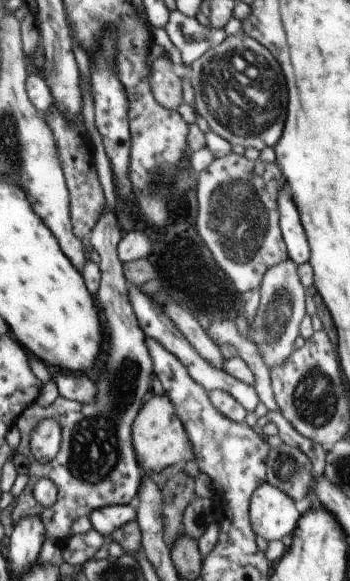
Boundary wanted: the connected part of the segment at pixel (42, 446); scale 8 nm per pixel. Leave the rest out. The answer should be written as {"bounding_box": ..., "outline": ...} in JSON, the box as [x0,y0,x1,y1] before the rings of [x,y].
{"bounding_box":[30,419,62,463],"outline":[[[45,419],[31,435],[30,448],[37,461],[47,463],[59,451],[62,431],[54,419]]]}

